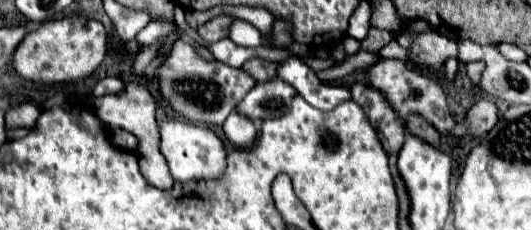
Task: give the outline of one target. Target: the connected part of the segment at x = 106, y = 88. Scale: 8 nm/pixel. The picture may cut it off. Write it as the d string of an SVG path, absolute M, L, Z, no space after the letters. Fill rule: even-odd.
M108 76L98 81L96 87L93 89L93 96L104 94L120 94L120 90L124 90L124 82L118 77Z

